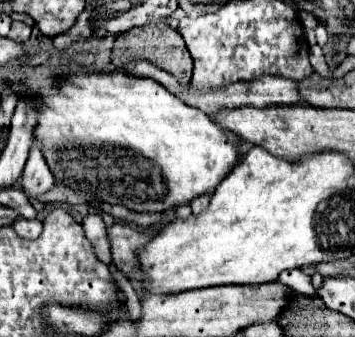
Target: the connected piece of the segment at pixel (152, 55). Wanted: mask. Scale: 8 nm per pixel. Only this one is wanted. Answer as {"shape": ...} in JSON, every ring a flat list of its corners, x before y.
{"shape":[[151,23,151,25,135,27,123,35,117,35,113,51,111,51,113,67,125,67,125,65,135,63,135,61,147,61,147,63,171,73,181,85,189,85,189,81,191,81,193,59,187,51,179,31,175,31,173,27,169,27,165,23]]}

